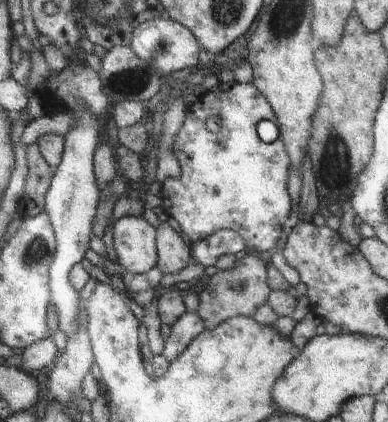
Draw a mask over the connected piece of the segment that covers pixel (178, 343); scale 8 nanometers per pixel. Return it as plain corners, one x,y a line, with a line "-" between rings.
186,312
179,322
171,325
171,332
165,338
163,356
174,363
203,330
203,319
198,313

